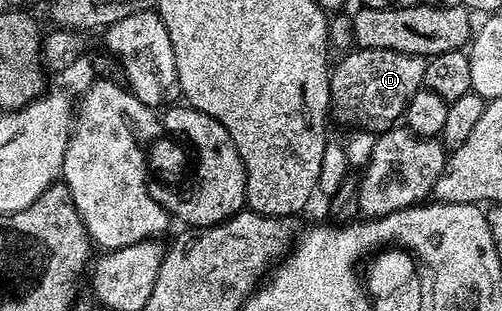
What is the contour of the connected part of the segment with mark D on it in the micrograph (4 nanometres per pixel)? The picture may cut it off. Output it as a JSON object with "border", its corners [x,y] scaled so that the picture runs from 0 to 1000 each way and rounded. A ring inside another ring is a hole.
{"border":[[[705,154],[677,186],[657,232],[661,354],[685,389],[707,392],[705,405],[723,421],[753,424],[771,399],[791,395],[807,370],[821,309],[843,286],[851,190],[835,174]]]}

